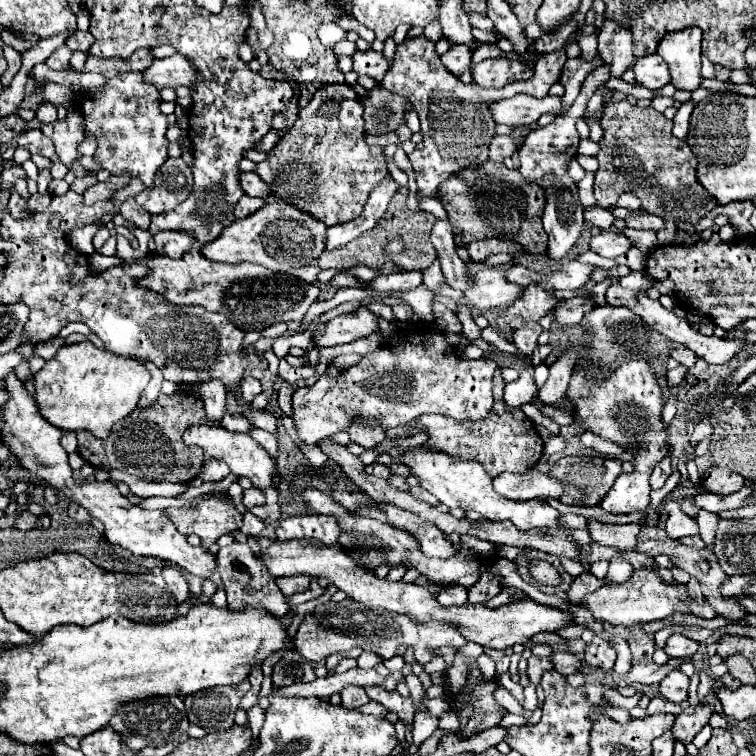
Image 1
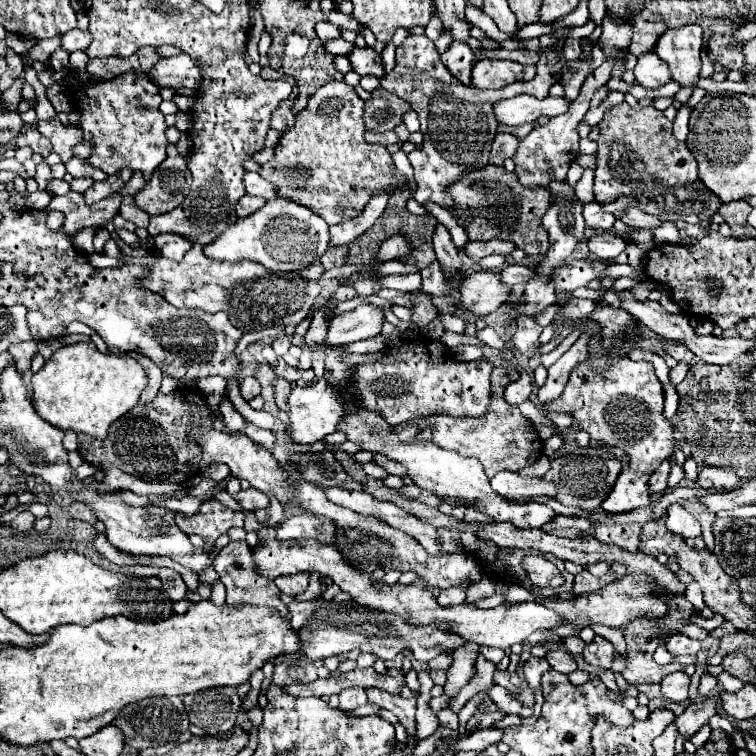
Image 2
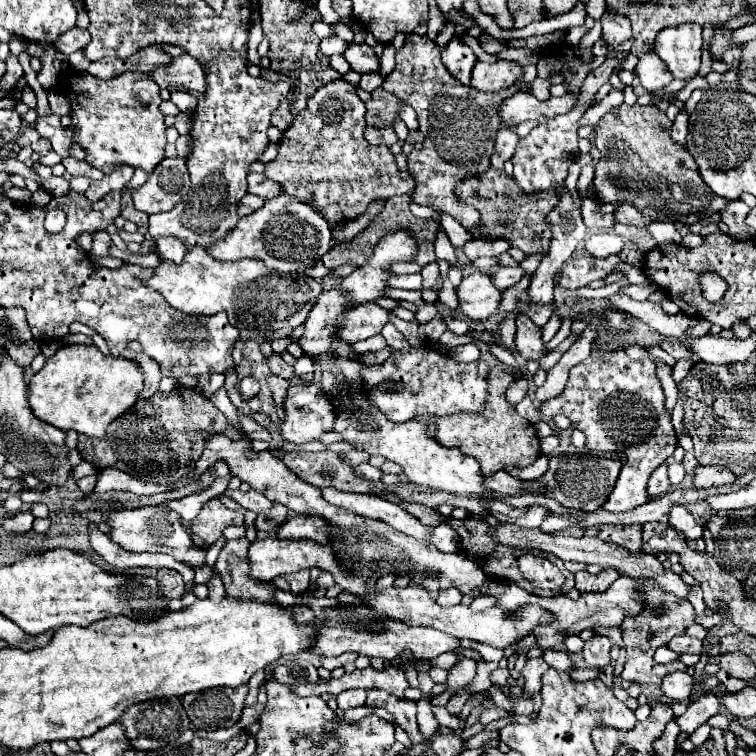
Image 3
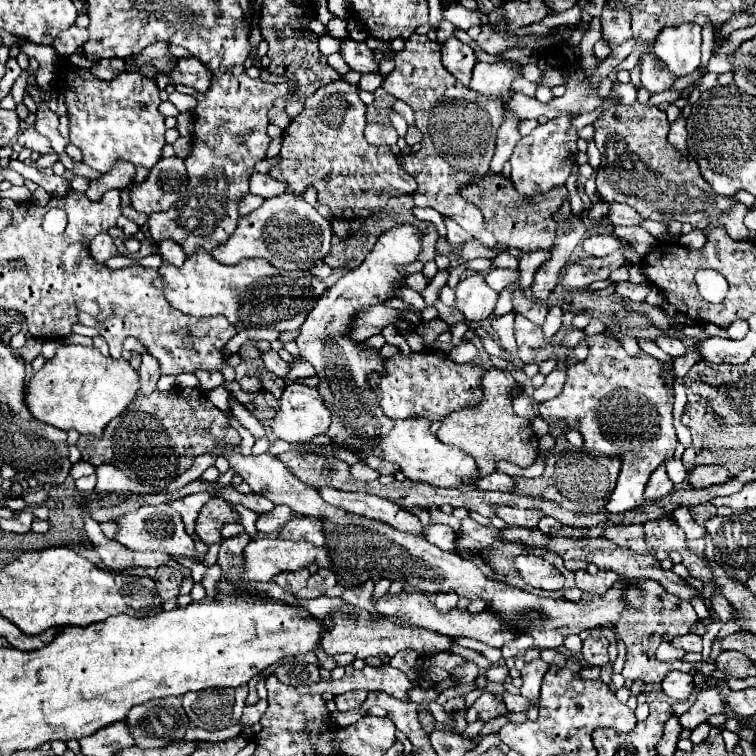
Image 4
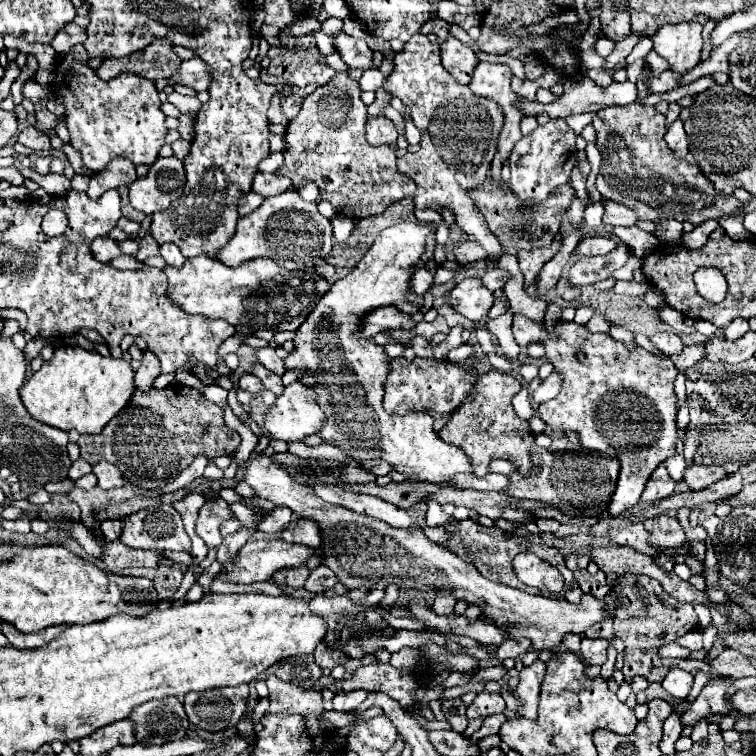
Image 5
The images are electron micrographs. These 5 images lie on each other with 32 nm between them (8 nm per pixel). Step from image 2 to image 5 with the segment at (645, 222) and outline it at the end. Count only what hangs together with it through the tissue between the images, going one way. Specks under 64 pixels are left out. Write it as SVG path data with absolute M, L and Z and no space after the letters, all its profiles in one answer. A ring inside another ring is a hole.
M606 202L606 214L604 214L604 224L606 226L634 226L638 222L638 216L632 208L618 204L618 202Z

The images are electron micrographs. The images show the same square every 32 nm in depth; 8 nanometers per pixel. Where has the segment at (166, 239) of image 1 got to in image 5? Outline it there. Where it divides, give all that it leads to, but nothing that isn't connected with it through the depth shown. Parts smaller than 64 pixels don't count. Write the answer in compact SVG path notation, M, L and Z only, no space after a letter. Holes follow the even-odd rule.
M168 242L168 244L162 244L160 246L160 256L166 260L166 264L170 264L170 266L176 266L176 268L180 268L182 264L184 264L184 256L182 256L182 252L180 252L180 248L176 246L176 244L172 244L172 242Z

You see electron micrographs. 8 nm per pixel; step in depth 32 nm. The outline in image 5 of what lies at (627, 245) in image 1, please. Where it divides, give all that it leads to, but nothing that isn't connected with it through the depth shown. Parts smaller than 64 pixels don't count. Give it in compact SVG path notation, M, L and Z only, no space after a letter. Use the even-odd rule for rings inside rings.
M592 236L592 238L584 238L578 244L578 250L574 252L574 258L582 258L582 256L604 256L608 252L612 252L618 246L618 240L614 240L614 236Z

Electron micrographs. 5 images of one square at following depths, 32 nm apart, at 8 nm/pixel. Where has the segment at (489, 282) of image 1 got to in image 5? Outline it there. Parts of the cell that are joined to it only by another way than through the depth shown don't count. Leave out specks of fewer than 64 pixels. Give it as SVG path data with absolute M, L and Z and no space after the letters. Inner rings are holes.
M478 276L464 278L456 284L452 292L452 308L460 314L464 314L468 320L478 322L484 320L494 304L494 292L484 288Z

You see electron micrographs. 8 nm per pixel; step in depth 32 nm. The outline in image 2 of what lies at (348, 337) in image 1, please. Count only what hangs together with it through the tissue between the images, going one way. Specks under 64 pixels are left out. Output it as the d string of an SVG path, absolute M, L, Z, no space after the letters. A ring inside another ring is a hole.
M362 304L352 312L334 316L330 320L324 342L330 346L336 346L336 344L340 346L340 344L350 344L362 338L376 336L382 330L382 322L384 322L382 310L370 304Z

